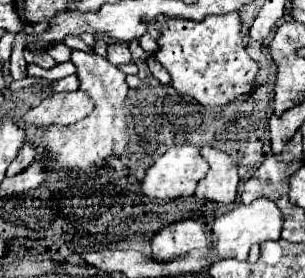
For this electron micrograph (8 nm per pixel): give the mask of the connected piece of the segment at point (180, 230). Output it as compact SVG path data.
M182 220L162 228L152 238L152 254L158 262L172 262L192 250L210 248L204 228L196 220Z

